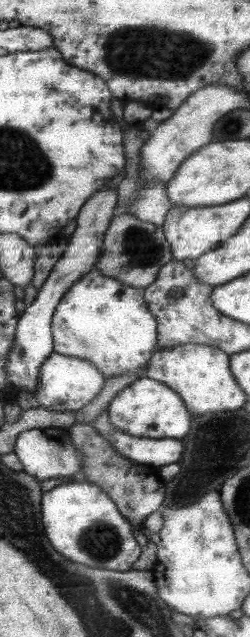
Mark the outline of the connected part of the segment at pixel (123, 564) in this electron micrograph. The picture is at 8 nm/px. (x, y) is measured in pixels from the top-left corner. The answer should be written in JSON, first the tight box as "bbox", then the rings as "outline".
{"bbox":[44,483,142,571],"outline":[[[92,483],[58,485],[56,489],[48,491],[48,495],[44,495],[44,527],[48,529],[48,539],[52,539],[52,547],[56,547],[56,551],[60,551],[62,555],[68,555],[68,559],[72,559],[74,563],[111,571],[128,571],[132,563],[140,557],[142,549],[134,539],[130,523],[122,517],[122,513],[118,513],[115,500],[110,499],[106,492],[102,493],[102,489]]]}

